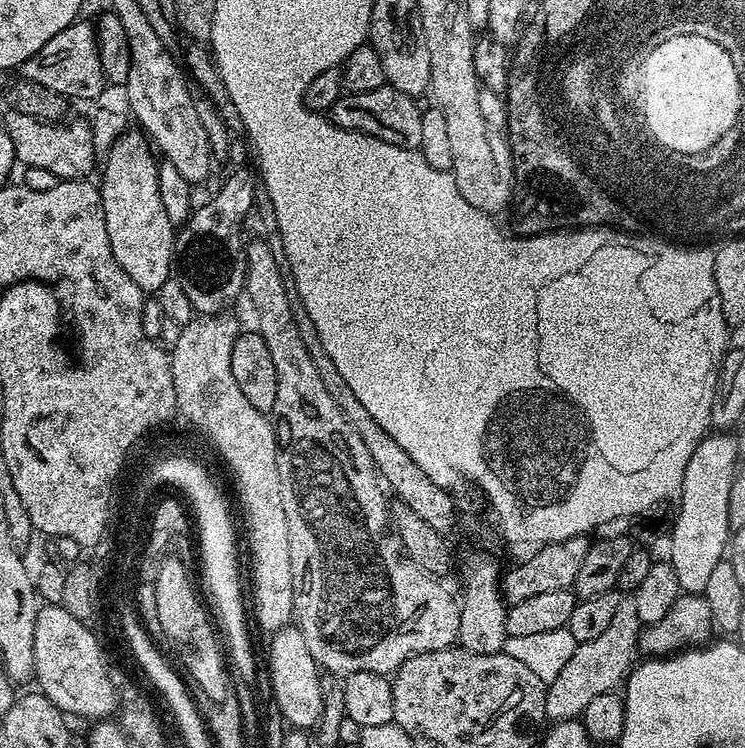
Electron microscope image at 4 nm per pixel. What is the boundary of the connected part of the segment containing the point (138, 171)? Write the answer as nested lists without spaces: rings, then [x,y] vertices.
[[[135,131],[121,133],[107,151],[104,177],[98,180],[98,187],[106,214],[106,234],[110,234],[110,250],[114,250],[118,266],[134,278],[143,292],[156,294],[174,272],[174,226],[162,206],[157,153],[147,135]]]

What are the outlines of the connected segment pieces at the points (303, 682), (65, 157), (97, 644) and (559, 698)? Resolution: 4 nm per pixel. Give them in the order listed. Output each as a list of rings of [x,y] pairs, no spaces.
[[[289,626],[281,628],[271,640],[266,660],[267,679],[271,683],[278,710],[283,716],[283,723],[292,728],[315,729],[323,714],[324,696],[322,689],[320,690],[322,669],[316,663],[314,654],[310,654],[308,638],[299,627]]]
[[[12,112],[7,117],[8,133],[14,142],[14,154],[17,161],[28,168],[41,168],[49,172],[52,178],[60,180],[79,180],[89,175],[92,163],[98,159],[98,153],[94,146],[94,138],[91,136],[92,125],[80,120],[73,122],[69,128],[60,122],[35,120],[26,114]]]
[[[59,604],[41,607],[34,622],[34,680],[39,691],[43,692],[61,712],[72,716],[85,716],[88,722],[100,722],[117,711],[118,701],[113,686],[109,685],[108,670],[110,664],[104,661],[105,649],[97,637],[74,614],[70,614]]]
[[[624,598],[618,610],[615,611],[609,628],[598,638],[592,638],[584,644],[577,643],[573,647],[572,657],[560,668],[558,678],[554,678],[547,685],[544,693],[545,717],[552,722],[583,717],[586,706],[590,706],[590,702],[598,698],[598,694],[619,689],[634,667],[634,661],[637,659],[635,656],[638,656],[640,646],[641,631],[642,625],[638,618],[638,606],[635,599]]]

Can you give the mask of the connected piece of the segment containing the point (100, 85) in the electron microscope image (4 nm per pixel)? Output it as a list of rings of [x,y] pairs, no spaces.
[[[84,18],[77,19],[76,23],[66,26],[38,54],[34,54],[18,69],[23,79],[34,82],[38,86],[46,86],[46,90],[54,90],[58,95],[76,100],[96,100],[100,91],[106,88],[100,51],[96,41],[96,30],[91,23],[87,24]]]

